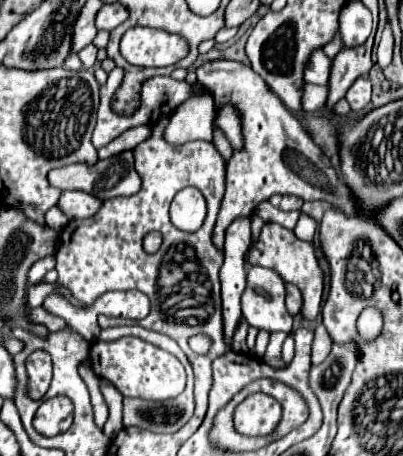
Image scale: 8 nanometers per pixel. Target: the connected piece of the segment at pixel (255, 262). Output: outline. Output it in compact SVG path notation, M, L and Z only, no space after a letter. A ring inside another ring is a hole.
M264 224L260 230L260 236L247 252L247 263L252 266L266 266L266 268L275 270L286 283L294 284L300 288L304 296L304 306L302 314L310 320L314 320L320 312L322 304L322 288L324 288L324 276L318 266L318 258L314 254L314 246L310 242L302 242L296 238L292 230L282 228L280 224Z

